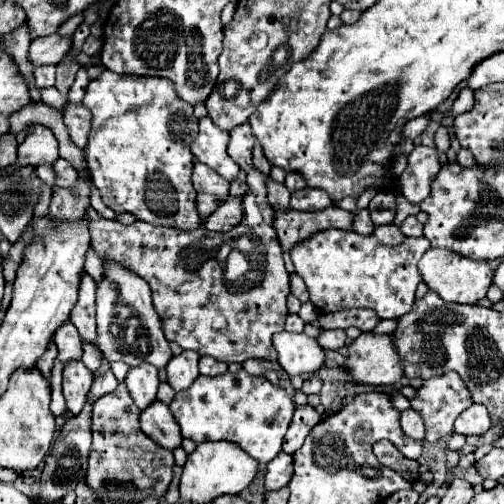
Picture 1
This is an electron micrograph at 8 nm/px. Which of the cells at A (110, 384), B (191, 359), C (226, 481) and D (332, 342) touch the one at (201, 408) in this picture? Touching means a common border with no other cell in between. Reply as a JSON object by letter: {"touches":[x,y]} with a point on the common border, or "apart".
{"A":"apart","B":{"touches":[189,385]},"C":{"touches":[233,442]},"D":"apart"}

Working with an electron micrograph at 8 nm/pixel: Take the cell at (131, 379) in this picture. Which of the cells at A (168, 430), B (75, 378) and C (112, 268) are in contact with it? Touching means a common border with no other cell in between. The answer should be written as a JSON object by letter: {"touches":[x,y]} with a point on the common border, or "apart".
{"A":{"touches":[149,404]},"B":"apart","C":{"touches":[145,361]}}

